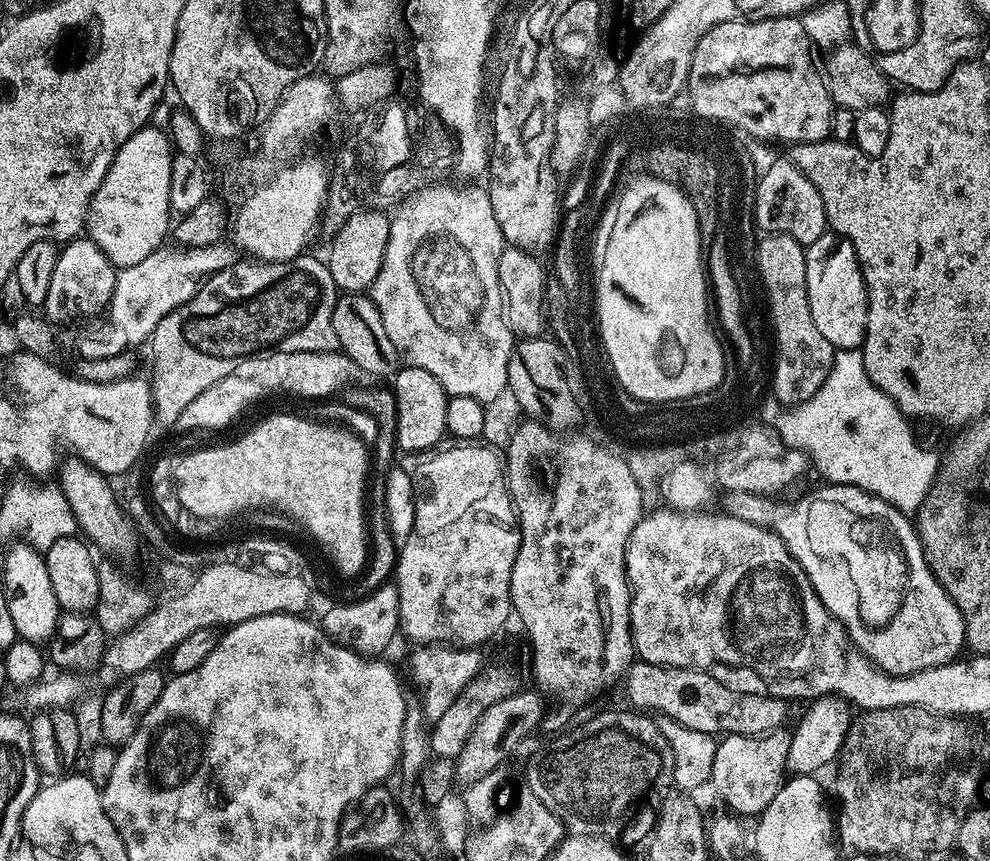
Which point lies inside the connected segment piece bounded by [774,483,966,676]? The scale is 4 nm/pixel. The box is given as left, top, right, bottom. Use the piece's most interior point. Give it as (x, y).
(863, 557)

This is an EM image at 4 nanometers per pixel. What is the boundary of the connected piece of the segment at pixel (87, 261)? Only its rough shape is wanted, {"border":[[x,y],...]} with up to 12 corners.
{"border":[[87,238],[60,248],[43,315],[56,326],[111,305],[116,265]]}

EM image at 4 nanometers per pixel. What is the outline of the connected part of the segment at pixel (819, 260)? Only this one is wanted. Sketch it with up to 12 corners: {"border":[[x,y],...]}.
{"border":[[807,245],[810,315],[833,349],[860,348],[868,287],[854,246]]}

